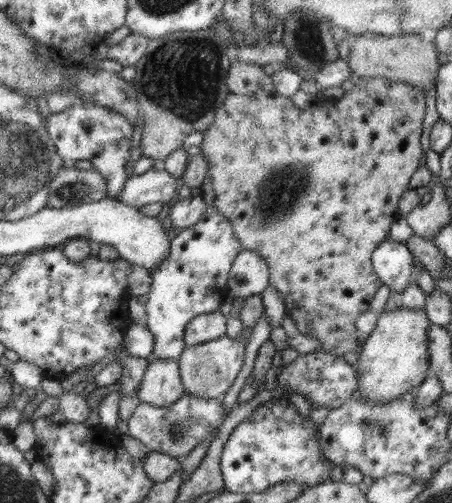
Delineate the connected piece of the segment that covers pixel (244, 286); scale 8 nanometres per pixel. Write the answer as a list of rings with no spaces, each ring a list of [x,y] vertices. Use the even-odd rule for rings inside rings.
[[[242,249],[228,275],[228,293],[232,298],[260,295],[269,285],[268,263],[255,252]]]

